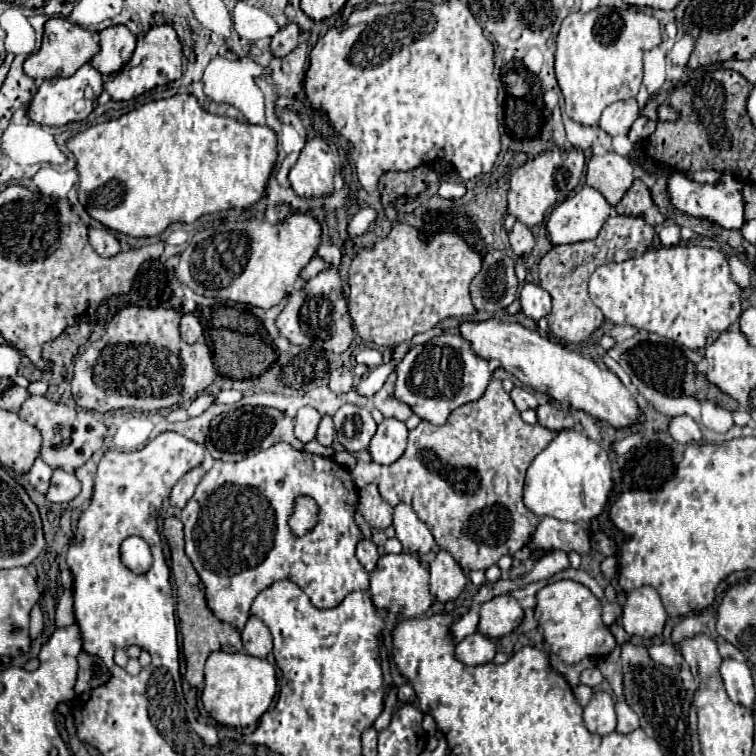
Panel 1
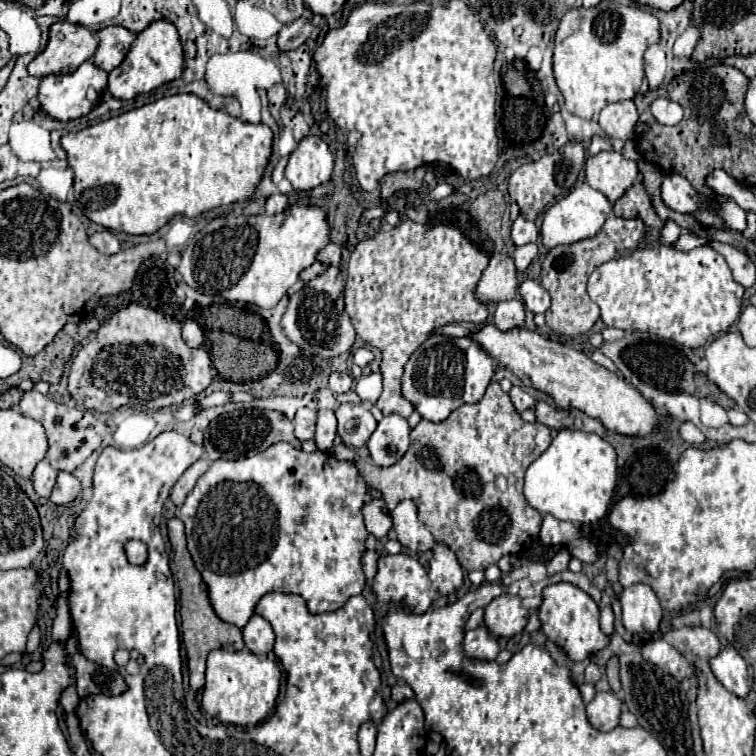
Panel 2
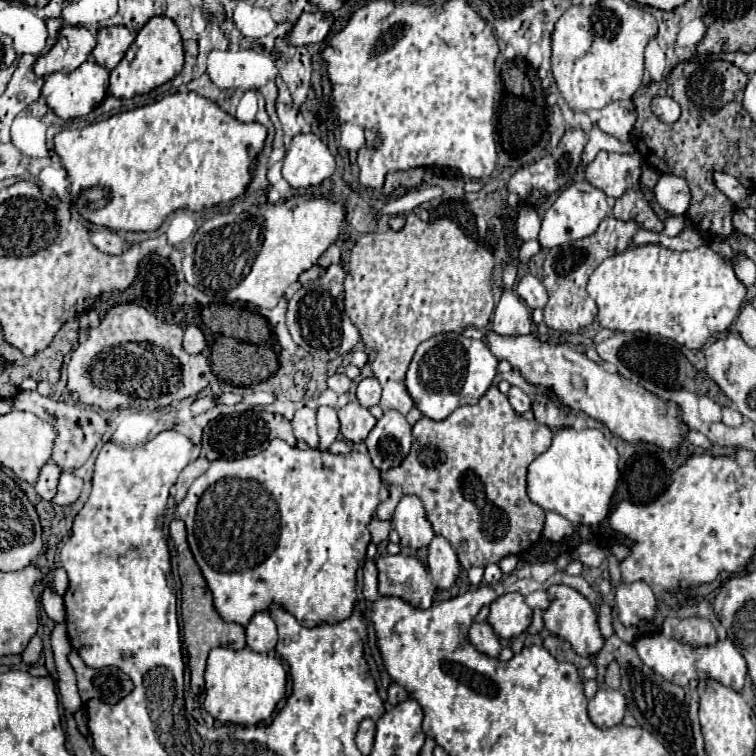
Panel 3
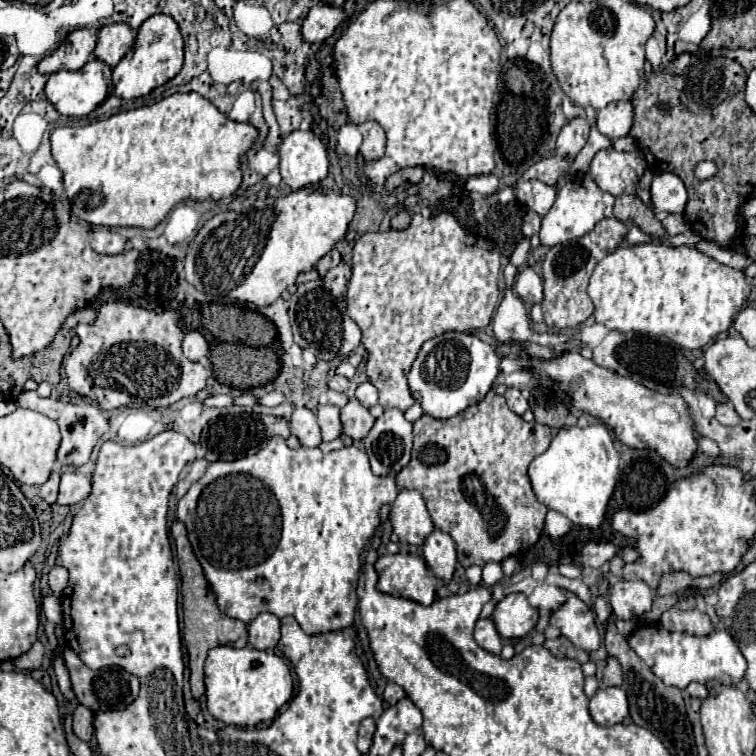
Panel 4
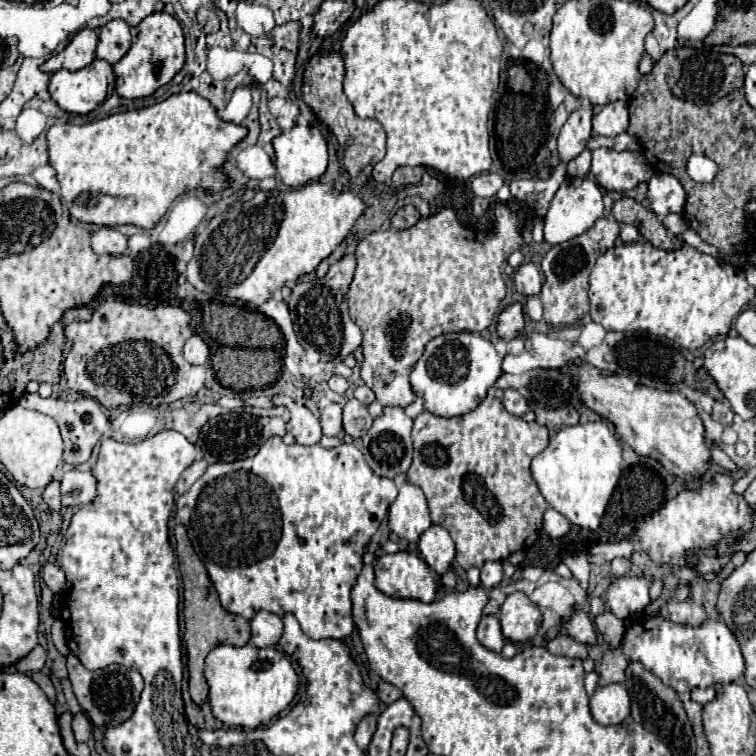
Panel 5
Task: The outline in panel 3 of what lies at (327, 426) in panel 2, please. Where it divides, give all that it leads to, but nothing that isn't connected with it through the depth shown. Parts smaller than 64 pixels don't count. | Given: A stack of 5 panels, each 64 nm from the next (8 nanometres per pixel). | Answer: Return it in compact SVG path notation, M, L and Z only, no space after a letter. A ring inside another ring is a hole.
M320 406L318 408L318 434L320 434L320 448L326 450L340 432L340 420L336 408Z

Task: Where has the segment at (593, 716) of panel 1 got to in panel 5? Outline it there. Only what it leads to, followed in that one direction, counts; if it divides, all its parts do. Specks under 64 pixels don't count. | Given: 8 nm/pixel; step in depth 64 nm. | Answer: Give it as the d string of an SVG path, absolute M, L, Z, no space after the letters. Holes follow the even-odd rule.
M608 684L596 688L594 696L590 698L590 712L602 726L624 722L630 716L630 696L624 684Z

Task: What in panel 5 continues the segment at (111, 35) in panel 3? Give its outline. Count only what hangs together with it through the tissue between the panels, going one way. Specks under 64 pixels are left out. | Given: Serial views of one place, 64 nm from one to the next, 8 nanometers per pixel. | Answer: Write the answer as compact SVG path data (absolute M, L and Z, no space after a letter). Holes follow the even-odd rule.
M112 20L100 28L100 40L96 46L96 58L116 64L130 48L130 26L124 20Z

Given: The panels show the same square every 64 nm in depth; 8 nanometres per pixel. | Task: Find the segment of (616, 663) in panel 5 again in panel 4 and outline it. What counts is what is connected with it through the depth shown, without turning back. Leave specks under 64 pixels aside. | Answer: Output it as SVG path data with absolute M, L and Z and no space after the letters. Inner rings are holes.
M610 656L606 660L606 668L604 668L604 676L602 676L602 686L620 686L622 684L622 668L620 662Z

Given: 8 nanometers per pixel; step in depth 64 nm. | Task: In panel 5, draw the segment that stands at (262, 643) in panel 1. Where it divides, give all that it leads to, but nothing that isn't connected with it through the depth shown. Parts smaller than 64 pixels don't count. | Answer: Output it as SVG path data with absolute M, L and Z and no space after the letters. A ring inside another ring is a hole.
M260 610L252 620L252 642L258 648L264 646L276 646L280 636L282 636L282 618L276 616L274 612Z

